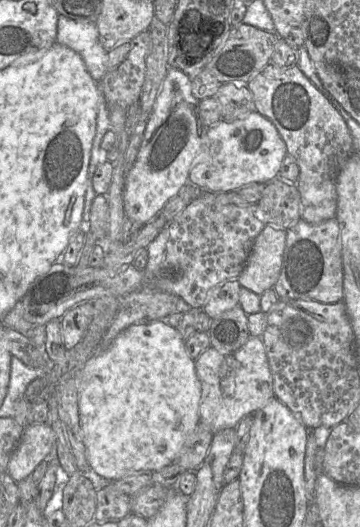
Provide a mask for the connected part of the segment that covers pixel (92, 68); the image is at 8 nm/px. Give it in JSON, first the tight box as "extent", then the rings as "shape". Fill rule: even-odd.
{"extent":[56,16,108,83],"shape":[[[58,16],[56,43],[75,51],[83,59],[92,79],[99,83],[107,72],[108,52],[103,48],[93,23]]]}

